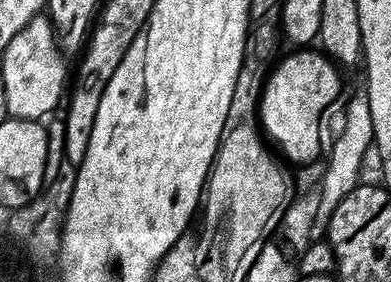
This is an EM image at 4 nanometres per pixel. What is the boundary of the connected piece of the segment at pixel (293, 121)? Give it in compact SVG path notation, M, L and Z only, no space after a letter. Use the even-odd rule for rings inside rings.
M295 49L295 54L288 55L278 67L275 65L269 71L262 87L261 129L270 142L278 145L277 153L290 164L310 163L321 155L318 153L322 150L322 113L337 100L338 89L342 86L338 79L339 67L325 53L315 50Z

